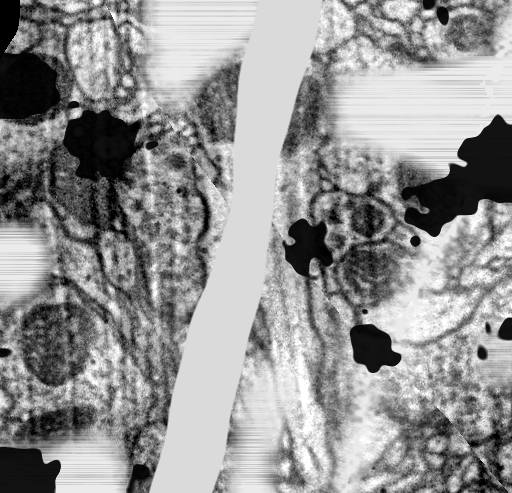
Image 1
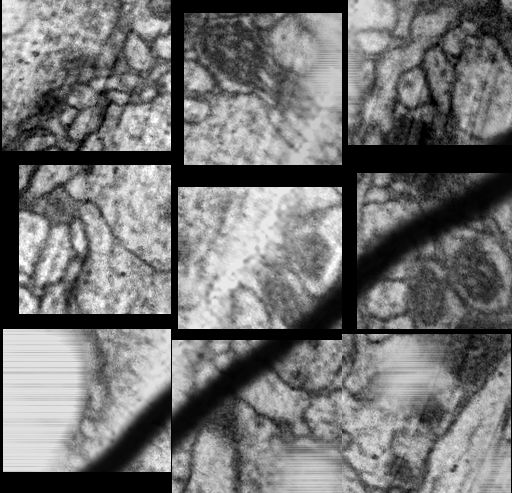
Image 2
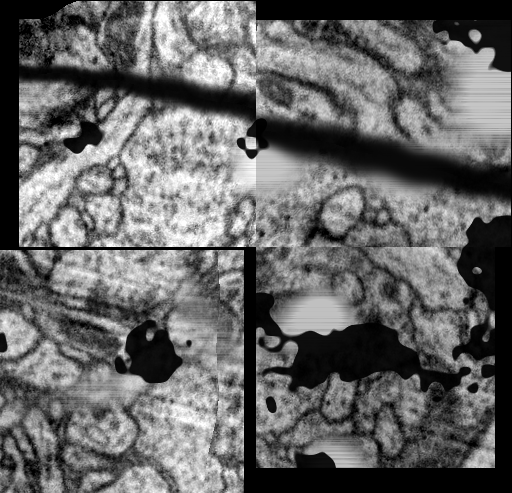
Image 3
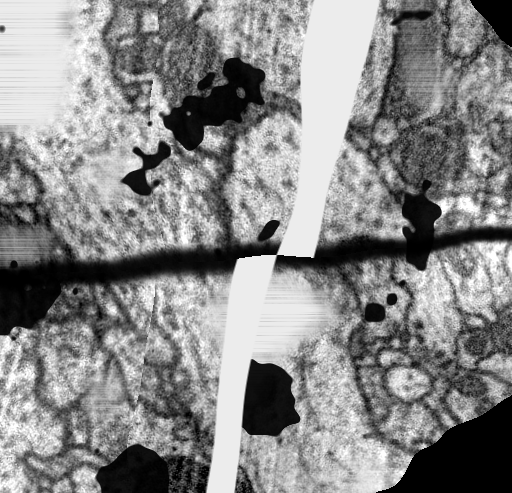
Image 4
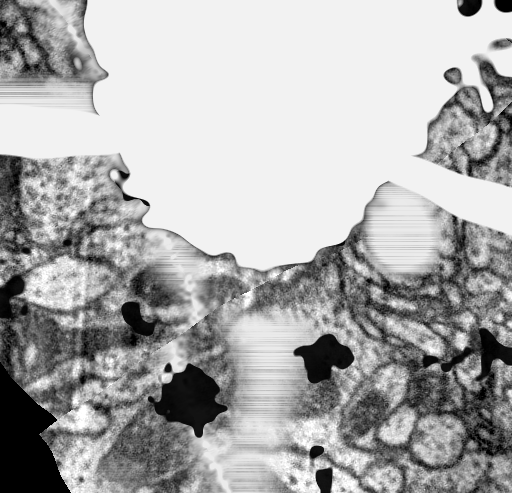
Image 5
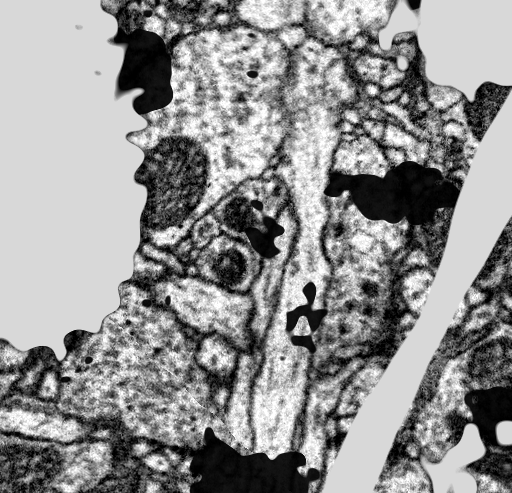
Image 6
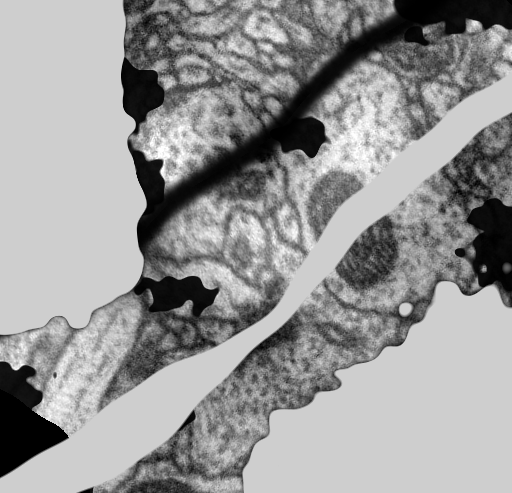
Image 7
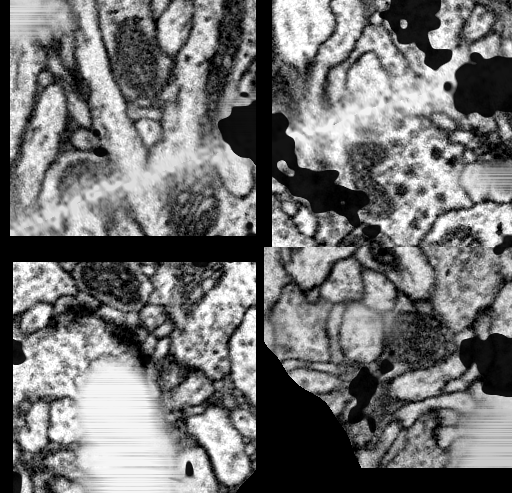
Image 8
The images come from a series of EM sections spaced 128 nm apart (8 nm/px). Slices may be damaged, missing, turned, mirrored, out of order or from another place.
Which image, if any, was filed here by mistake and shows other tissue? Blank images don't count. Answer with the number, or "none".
4

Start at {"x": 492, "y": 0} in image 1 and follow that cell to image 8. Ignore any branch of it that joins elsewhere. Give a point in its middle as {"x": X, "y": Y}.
{"x": 33, "y": 436}

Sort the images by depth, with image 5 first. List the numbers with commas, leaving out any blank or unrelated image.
5, 8, 3, 2, 7, 6, 1

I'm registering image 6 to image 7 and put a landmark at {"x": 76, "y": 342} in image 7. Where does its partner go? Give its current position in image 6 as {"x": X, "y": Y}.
{"x": 292, "y": 445}

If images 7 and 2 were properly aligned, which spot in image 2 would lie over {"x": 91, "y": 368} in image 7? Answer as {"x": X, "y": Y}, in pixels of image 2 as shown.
{"x": 213, "y": 456}

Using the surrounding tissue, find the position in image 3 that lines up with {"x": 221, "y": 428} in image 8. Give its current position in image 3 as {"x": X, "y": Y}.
{"x": 36, "y": 373}

